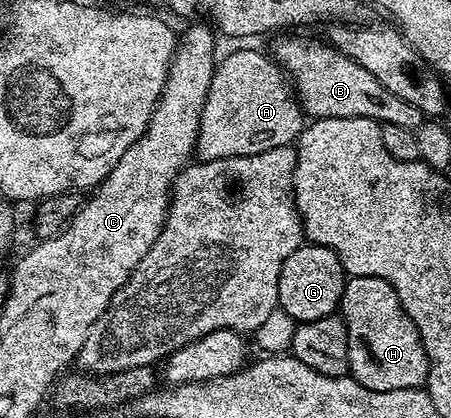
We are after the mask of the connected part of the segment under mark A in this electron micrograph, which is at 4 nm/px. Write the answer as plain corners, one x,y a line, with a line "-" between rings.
250,45
243,51
234,51
217,60
212,77
212,85
208,89
208,97
204,101
204,109
198,126
198,140
194,142
193,154
201,162
255,155
268,149
288,147
297,144
304,126
304,112
297,94
286,74
269,54
253,51

